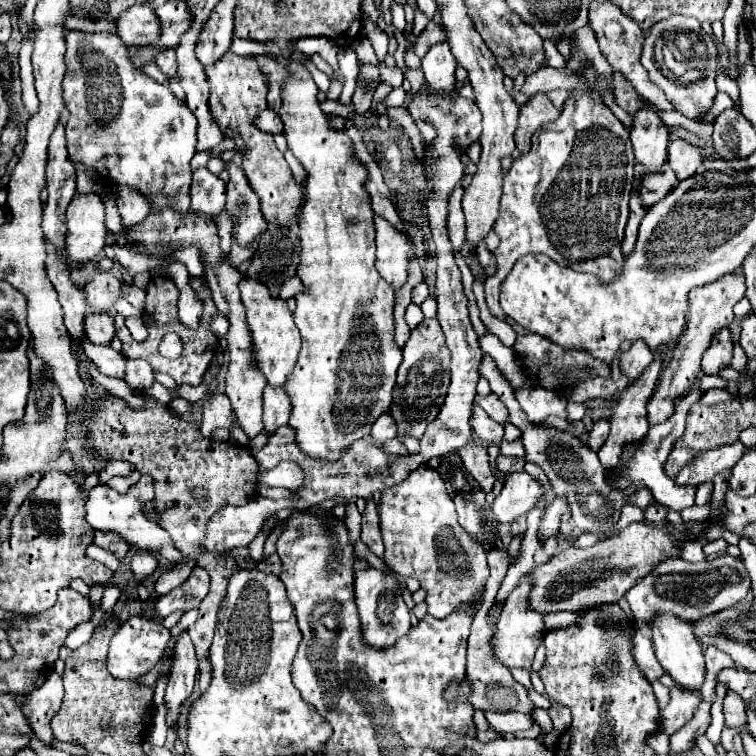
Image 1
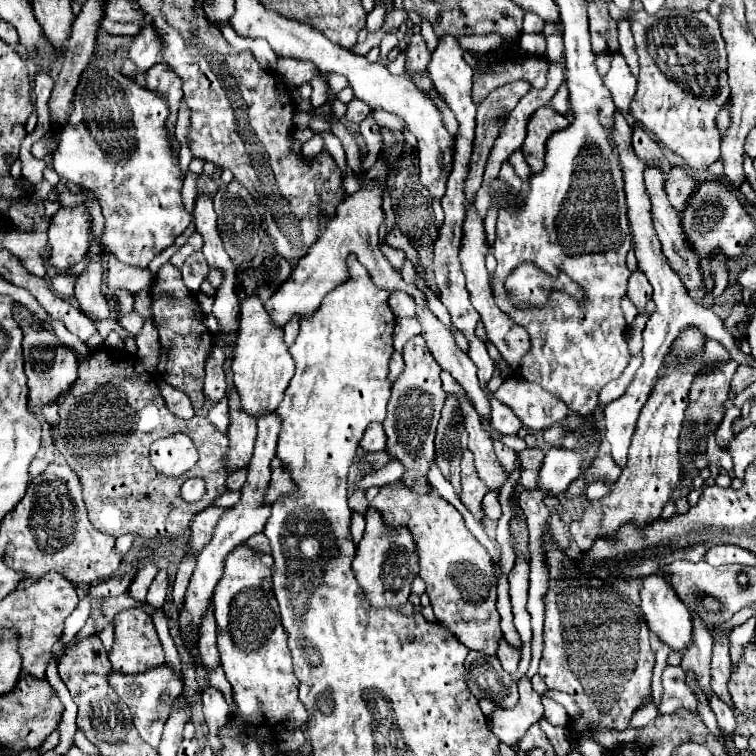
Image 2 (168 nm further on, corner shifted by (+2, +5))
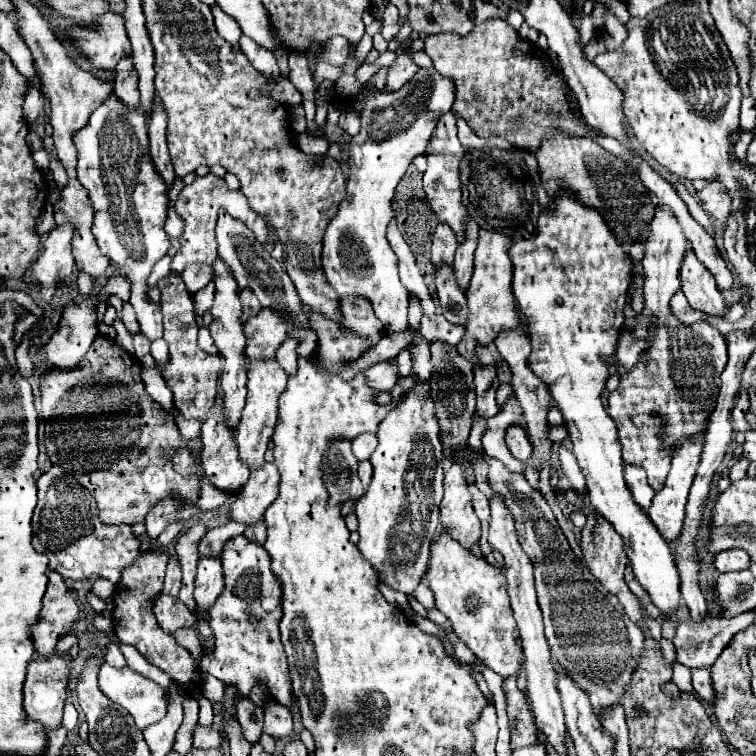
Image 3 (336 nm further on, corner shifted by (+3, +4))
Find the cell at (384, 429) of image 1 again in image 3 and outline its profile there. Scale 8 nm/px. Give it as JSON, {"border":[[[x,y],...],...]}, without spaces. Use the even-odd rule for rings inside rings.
{"border":[[[363,433],[359,437],[353,439],[353,455],[363,461],[369,459],[369,455],[373,453],[373,449],[377,447],[377,437],[373,433]]]}

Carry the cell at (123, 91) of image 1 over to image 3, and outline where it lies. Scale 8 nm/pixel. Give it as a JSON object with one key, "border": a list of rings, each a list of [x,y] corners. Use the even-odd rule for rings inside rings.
{"border":[[[111,95],[111,97],[91,115],[89,125],[75,133],[75,139],[73,139],[73,141],[75,141],[75,147],[77,147],[77,151],[79,151],[77,177],[79,177],[81,185],[89,191],[89,199],[91,199],[93,209],[95,209],[95,217],[93,217],[93,227],[91,227],[91,231],[93,231],[93,235],[95,235],[95,239],[97,239],[97,245],[99,245],[99,249],[101,249],[103,255],[107,255],[119,269],[123,269],[123,271],[127,273],[127,277],[129,277],[129,281],[131,281],[131,287],[133,287],[133,289],[131,289],[131,299],[129,299],[129,303],[131,303],[131,305],[135,307],[135,311],[137,311],[137,321],[139,321],[139,325],[141,325],[141,333],[143,333],[149,341],[161,339],[161,337],[163,337],[161,309],[159,309],[159,305],[151,303],[151,301],[145,297],[145,293],[147,293],[147,277],[149,277],[153,265],[167,253],[167,249],[169,249],[169,245],[171,245],[171,243],[169,243],[169,235],[167,235],[165,229],[163,229],[163,225],[165,225],[165,221],[167,221],[167,201],[169,201],[169,199],[167,199],[167,187],[165,187],[163,179],[155,173],[155,167],[153,167],[151,157],[149,157],[149,137],[147,137],[147,121],[145,121],[145,115],[143,115],[143,111],[139,111],[139,109],[127,109],[119,99],[115,99],[115,95]]]}

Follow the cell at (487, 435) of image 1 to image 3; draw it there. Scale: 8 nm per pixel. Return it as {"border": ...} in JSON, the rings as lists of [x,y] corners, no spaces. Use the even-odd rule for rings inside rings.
{"border":[[[391,219],[389,227],[387,227],[387,241],[389,241],[391,249],[393,249],[395,255],[397,255],[397,265],[399,265],[401,283],[403,283],[411,293],[415,293],[415,295],[421,299],[421,307],[423,307],[423,313],[425,313],[425,315],[435,315],[435,311],[437,311],[435,301],[433,301],[433,297],[431,297],[429,291],[427,291],[427,285],[425,285],[425,281],[423,281],[423,275],[419,273],[419,267],[417,267],[417,263],[415,263],[415,257],[413,257],[409,245],[405,243],[403,235],[399,233],[395,219]]]}

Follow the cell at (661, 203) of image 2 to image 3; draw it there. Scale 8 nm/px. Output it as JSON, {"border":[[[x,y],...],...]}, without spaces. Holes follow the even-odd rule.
{"border":[[[687,253],[683,259],[681,283],[691,307],[715,317],[723,317],[727,313],[725,299],[717,289],[713,275],[697,261],[693,253]]]}

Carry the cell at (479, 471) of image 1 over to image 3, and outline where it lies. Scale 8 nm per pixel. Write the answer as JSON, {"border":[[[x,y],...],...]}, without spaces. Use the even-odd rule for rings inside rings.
{"border":[[[457,463],[447,469],[443,483],[445,495],[439,515],[441,527],[443,531],[449,531],[449,535],[453,535],[453,539],[457,539],[467,551],[473,551],[473,545],[477,545],[481,537],[481,523],[473,511],[469,485],[465,483],[461,469],[457,469]]]}

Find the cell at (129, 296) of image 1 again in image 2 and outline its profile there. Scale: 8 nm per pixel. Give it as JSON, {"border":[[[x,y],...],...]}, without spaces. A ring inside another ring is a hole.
{"border":[[[108,290],[108,296],[110,292],[118,298],[118,304],[120,304],[120,312],[132,312],[134,310],[134,294],[126,292],[126,290]]]}

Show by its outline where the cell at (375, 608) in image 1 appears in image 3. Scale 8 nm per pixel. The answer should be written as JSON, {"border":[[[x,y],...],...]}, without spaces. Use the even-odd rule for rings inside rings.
{"border":[[[417,383],[409,395],[399,403],[379,425],[377,439],[379,445],[369,457],[373,465],[373,477],[365,491],[365,495],[355,505],[355,515],[359,519],[359,551],[363,557],[381,573],[379,581],[387,583],[395,591],[403,591],[411,595],[423,571],[427,571],[429,563],[429,547],[439,529],[439,503],[443,499],[443,463],[441,463],[441,441],[439,441],[439,425],[433,413],[435,405],[429,395],[429,385]]]}

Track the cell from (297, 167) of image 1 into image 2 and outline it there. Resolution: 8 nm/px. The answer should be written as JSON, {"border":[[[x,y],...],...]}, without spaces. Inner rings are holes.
{"border":[[[312,136],[304,146],[302,146],[302,156],[306,158],[306,162],[312,162],[312,158],[324,150],[324,144],[322,144],[322,138],[320,136]]]}

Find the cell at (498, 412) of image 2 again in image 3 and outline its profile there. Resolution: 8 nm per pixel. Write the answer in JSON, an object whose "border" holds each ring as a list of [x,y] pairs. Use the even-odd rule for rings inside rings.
{"border":[[[511,425],[507,429],[507,435],[505,435],[505,441],[507,441],[507,447],[511,451],[511,455],[519,461],[527,461],[531,457],[531,443],[525,435],[525,431],[517,425]]]}

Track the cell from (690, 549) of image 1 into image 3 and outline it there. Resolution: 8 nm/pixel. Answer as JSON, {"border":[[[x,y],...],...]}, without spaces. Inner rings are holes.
{"border":[[[729,549],[729,551],[721,551],[715,557],[715,567],[719,573],[727,573],[727,571],[743,571],[749,569],[749,555],[743,549]]]}

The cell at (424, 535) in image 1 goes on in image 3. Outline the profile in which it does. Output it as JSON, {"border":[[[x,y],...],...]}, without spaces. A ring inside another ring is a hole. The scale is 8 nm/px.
{"border":[[[441,533],[431,545],[431,567],[427,579],[431,591],[435,593],[437,609],[449,617],[455,635],[475,653],[475,657],[479,657],[503,679],[519,675],[521,639],[505,589],[505,575],[485,559],[471,555],[457,541],[453,541],[449,533]]]}

